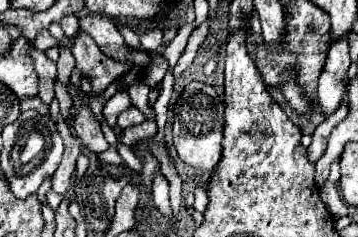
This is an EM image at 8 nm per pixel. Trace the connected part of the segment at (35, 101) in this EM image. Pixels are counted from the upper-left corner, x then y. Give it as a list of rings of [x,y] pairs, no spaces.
[[[34,96],[20,101],[21,111],[35,109],[41,115],[47,115],[49,113],[49,106],[42,102],[38,96]]]

